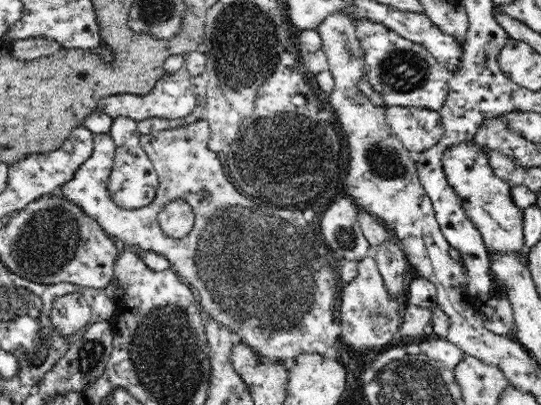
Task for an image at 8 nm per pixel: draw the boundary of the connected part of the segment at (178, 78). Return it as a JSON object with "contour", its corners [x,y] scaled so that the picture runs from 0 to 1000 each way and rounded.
{"contour":[[[342,165],[327,178],[301,178],[292,202],[285,210],[285,217],[270,235],[218,227],[211,235],[187,242],[179,257],[179,269],[207,291],[231,286],[253,299],[272,291],[325,296],[348,289],[362,262],[362,240],[359,240],[359,227],[355,225],[355,193],[357,188],[346,178]]]}

